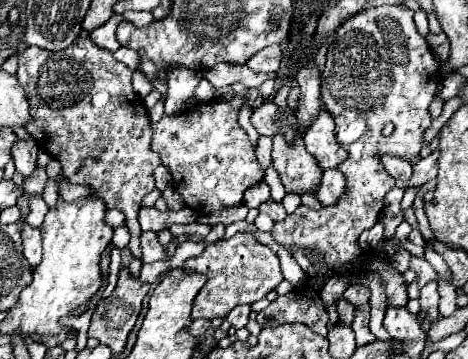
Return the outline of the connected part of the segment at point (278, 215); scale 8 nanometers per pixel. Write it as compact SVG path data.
M268 200L268 202L264 202L260 208L258 208L260 212L266 212L274 222L276 220L284 220L284 216L286 216L286 212L284 212L284 206L280 204L280 202L274 202L274 200Z

